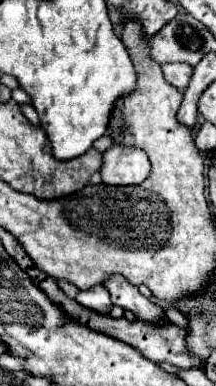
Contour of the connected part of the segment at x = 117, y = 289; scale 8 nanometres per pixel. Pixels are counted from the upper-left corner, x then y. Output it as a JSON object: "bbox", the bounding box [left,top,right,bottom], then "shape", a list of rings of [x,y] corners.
{"bbox":[103,276,167,322],"shape":[[[111,276],[111,280],[105,280],[103,286],[109,290],[113,304],[131,310],[139,320],[145,320],[145,322],[167,320],[163,314],[163,308],[149,302],[137,290],[137,286],[133,286],[129,280],[123,280],[123,276]]]}

